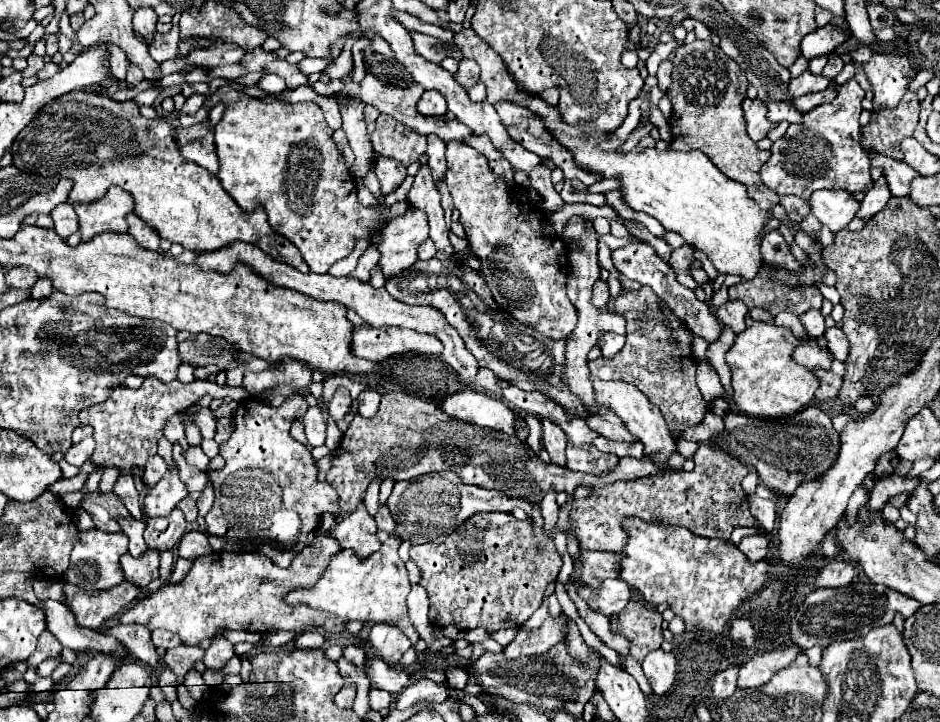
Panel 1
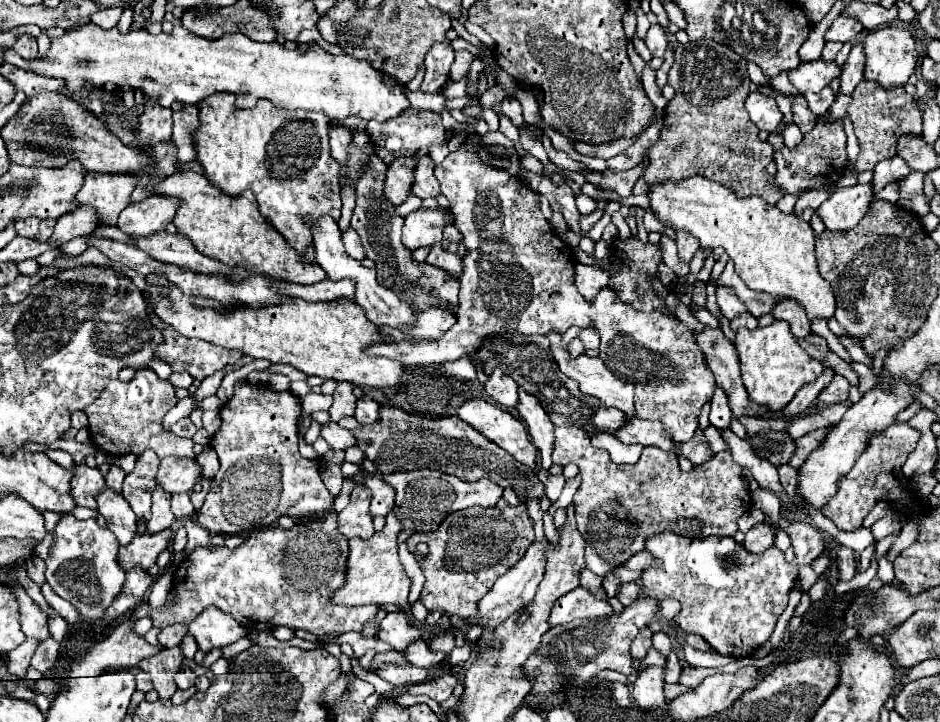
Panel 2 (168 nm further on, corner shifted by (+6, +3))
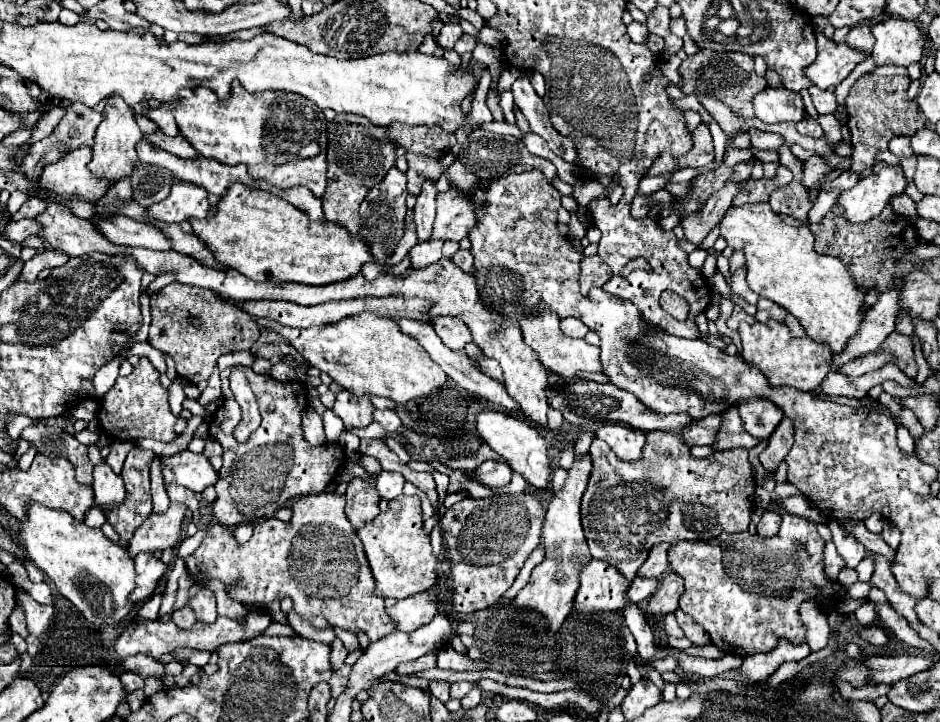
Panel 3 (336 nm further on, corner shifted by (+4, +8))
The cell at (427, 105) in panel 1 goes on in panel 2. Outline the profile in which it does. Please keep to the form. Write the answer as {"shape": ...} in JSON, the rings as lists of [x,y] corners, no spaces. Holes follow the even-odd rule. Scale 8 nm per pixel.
{"shape":[[[450,40],[436,42],[432,48],[426,52],[426,76],[422,82],[424,92],[438,92],[440,86],[448,80],[450,64],[454,60],[454,50],[450,46]]]}

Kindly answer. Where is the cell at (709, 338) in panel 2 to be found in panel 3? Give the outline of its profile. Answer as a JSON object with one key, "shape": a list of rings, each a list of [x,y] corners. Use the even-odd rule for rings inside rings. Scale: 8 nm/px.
{"shape":[[[744,399],[744,403],[738,405],[740,417],[742,417],[742,425],[744,429],[752,435],[752,437],[770,437],[772,431],[776,429],[776,425],[782,419],[782,411],[780,407],[776,407],[772,401],[768,399]]]}

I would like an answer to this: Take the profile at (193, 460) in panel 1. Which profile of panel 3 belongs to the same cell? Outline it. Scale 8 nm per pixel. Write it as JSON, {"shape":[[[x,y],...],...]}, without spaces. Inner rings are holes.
{"shape":[[[142,357],[140,365],[134,367],[128,377],[118,377],[114,387],[100,399],[98,421],[102,433],[116,441],[136,441],[140,437],[150,437],[162,443],[172,443],[178,433],[174,431],[176,417],[170,411],[168,397],[168,389],[160,385],[158,369],[146,357]]]}

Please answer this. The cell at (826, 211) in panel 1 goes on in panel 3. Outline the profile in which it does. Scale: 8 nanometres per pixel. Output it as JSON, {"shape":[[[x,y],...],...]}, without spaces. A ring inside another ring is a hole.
{"shape":[[[886,167],[856,183],[856,187],[842,191],[836,205],[842,207],[842,217],[850,223],[866,223],[890,203],[890,197],[902,193],[906,179],[898,167]]]}

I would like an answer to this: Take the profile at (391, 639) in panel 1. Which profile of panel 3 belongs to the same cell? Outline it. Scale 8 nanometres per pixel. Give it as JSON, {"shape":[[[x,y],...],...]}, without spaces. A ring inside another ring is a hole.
{"shape":[[[432,593],[412,595],[408,599],[396,601],[396,605],[388,607],[386,611],[392,617],[398,631],[412,633],[422,625],[430,623],[432,617],[436,615],[436,595]]]}

